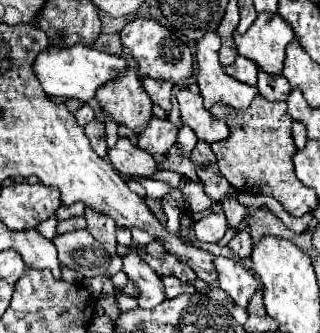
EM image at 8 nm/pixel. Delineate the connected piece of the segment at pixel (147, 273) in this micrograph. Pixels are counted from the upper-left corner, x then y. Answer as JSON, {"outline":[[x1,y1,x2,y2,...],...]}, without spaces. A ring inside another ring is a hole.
{"outline":[[128,247,128,253,122,257,122,261,124,261,124,273,142,291,142,295,138,297,138,305,140,307,160,305,166,299,164,297,164,287,160,283,160,277,150,269,150,265,146,265,132,247]]}

